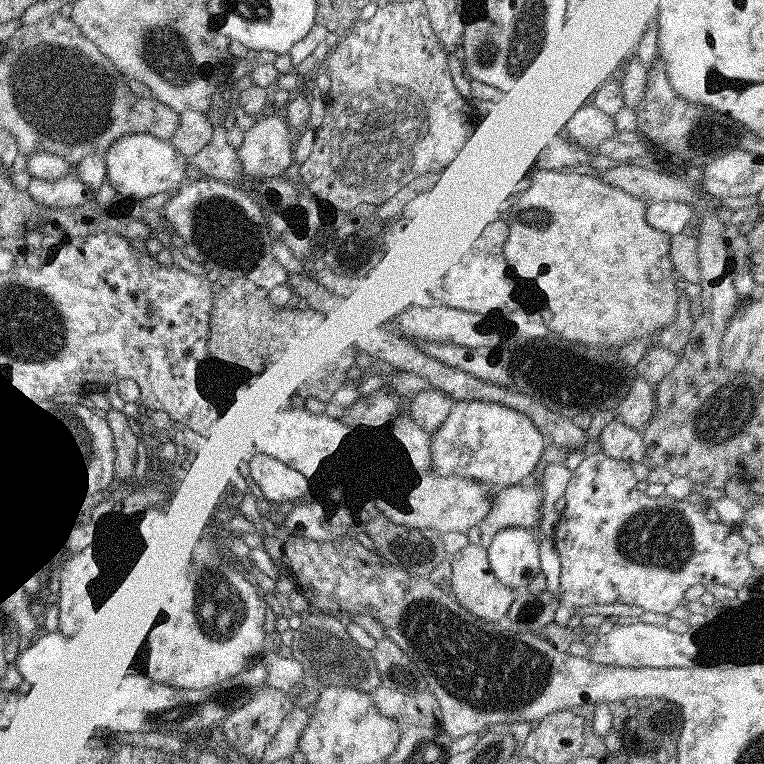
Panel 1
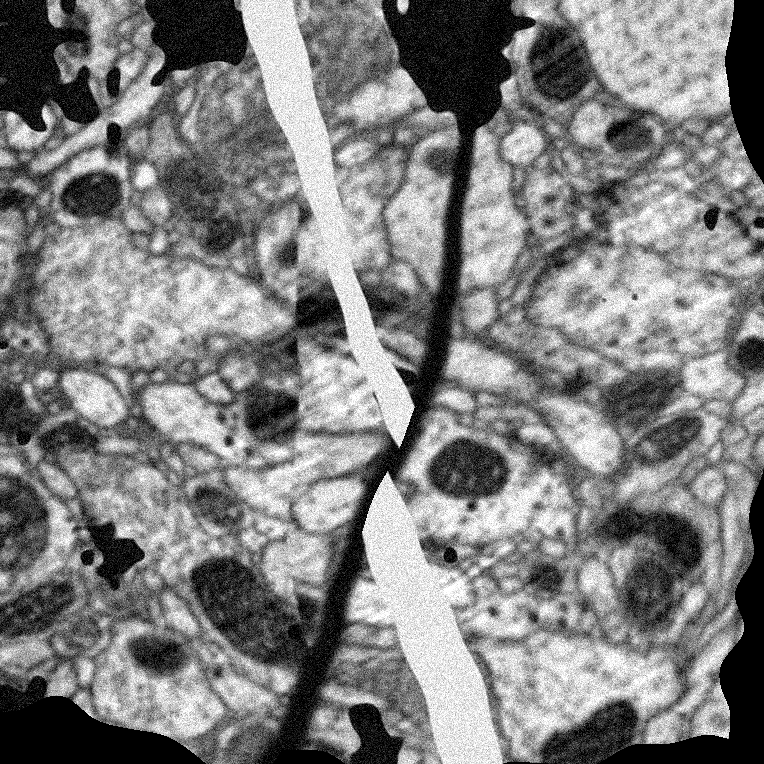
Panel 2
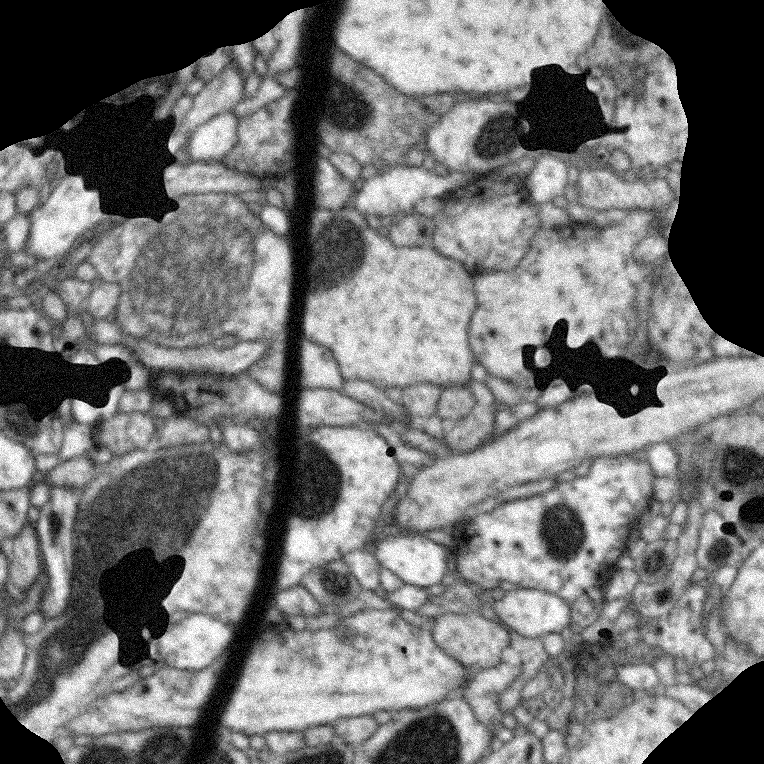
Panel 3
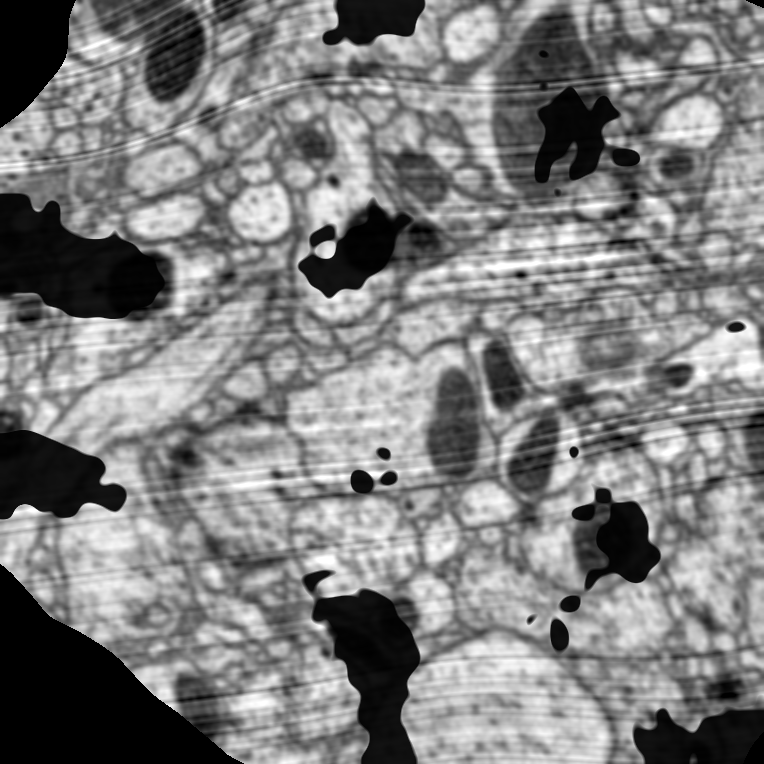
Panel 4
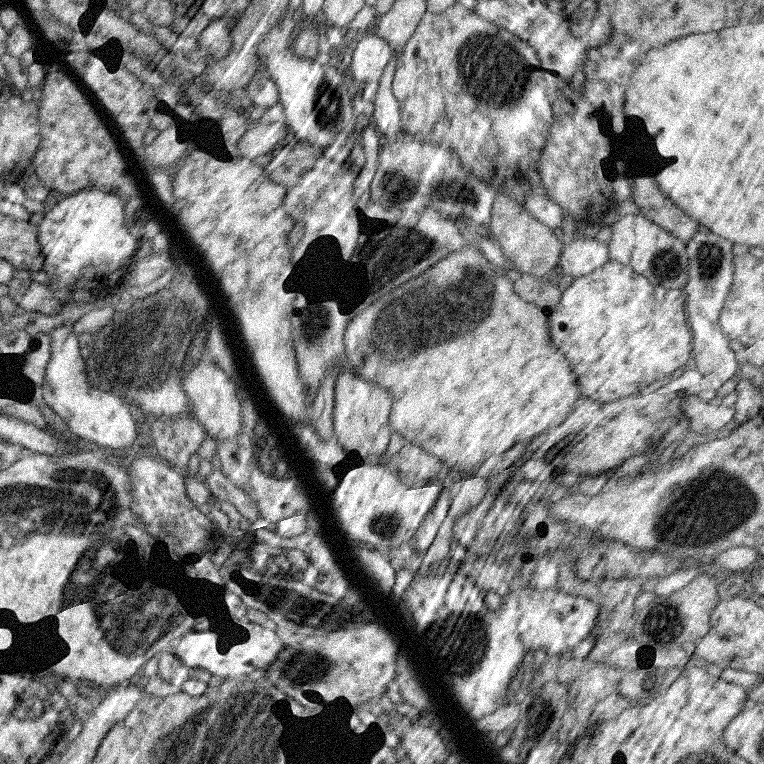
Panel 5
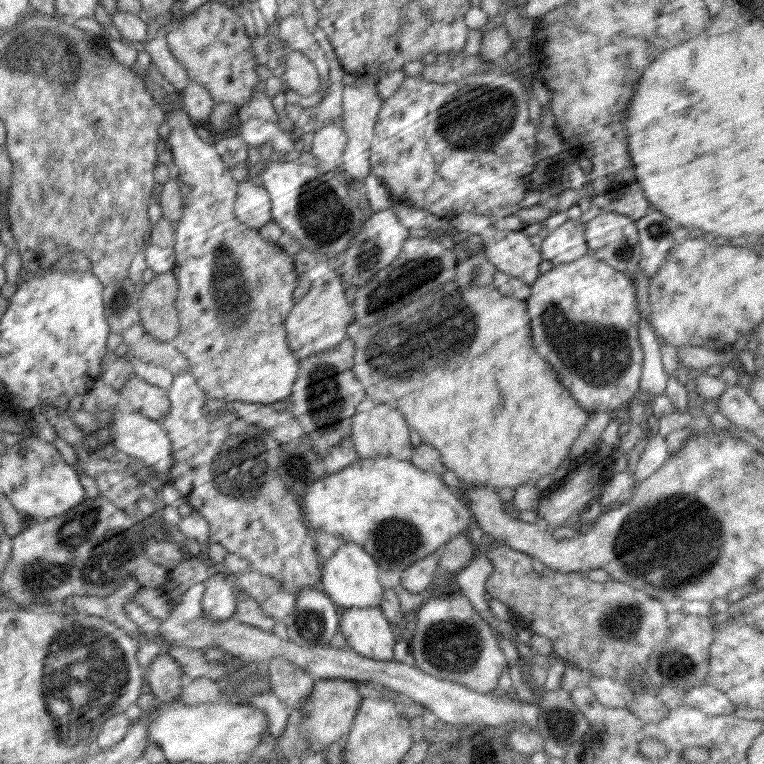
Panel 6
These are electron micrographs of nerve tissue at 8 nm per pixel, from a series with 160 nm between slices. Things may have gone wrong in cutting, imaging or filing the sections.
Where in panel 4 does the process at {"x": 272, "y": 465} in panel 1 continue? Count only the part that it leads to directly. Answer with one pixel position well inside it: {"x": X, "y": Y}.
{"x": 470, "y": 35}

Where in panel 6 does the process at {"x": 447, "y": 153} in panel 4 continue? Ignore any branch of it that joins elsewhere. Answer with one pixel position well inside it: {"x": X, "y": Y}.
{"x": 135, "y": 438}

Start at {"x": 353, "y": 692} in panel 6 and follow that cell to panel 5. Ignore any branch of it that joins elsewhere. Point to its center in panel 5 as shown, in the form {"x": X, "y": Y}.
{"x": 345, "y": 665}

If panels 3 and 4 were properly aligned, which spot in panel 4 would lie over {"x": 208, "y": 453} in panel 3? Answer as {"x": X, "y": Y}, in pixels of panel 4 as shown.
{"x": 523, "y": 212}

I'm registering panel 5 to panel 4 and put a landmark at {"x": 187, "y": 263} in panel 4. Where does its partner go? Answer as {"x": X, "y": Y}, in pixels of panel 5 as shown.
{"x": 437, "y": 613}

